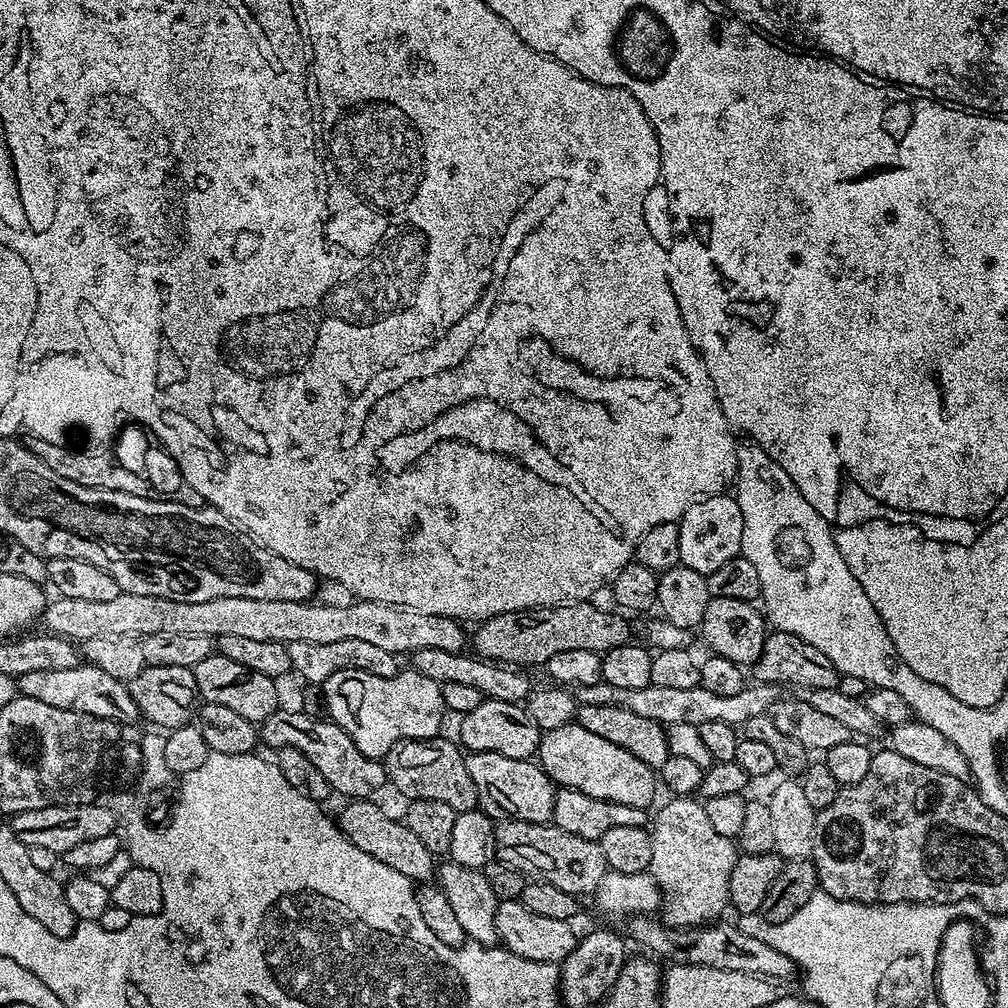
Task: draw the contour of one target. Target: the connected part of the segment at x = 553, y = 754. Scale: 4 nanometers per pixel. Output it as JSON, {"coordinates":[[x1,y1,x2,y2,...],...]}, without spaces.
{"coordinates":[[569,722,543,733,538,763,553,784,559,787,582,790,582,794,590,794,590,798,602,798,606,802,622,802,622,806,638,806,645,810,653,807,652,799,658,789,658,776,654,769,634,758,630,750,622,750,622,746,606,742,606,738,586,730,581,724]]}

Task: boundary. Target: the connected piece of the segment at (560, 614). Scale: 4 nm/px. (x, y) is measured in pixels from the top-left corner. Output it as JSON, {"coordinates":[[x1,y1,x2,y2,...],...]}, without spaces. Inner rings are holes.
{"coordinates":[[565,602,559,606,489,616,477,627,480,629,476,632,474,652,489,662,503,662,508,666,544,666,554,654,562,654,562,650,590,650,603,654,630,640,628,624,623,620,625,617,619,611,611,611,595,608,592,602]]}

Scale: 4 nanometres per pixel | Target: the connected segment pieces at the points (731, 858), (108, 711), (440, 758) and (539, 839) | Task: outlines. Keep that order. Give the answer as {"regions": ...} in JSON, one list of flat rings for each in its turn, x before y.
{"regions":[[[672,798,669,804,664,804,660,809,655,809,654,815,650,820,650,831,652,834,652,845,654,846,654,854,652,855,651,873,656,880,656,885,660,887,660,895,662,897,662,920,672,928,698,928,702,924,710,924,721,919,720,916,724,912,724,908,729,907,728,891,730,890,730,870,734,870,734,862,738,855,737,845,730,838,722,838,722,834,716,833,714,826,706,819,706,810,703,803,696,798]],[[77,662,70,668,30,670,30,674,18,677,18,692,22,696,38,698,38,702,46,702,46,706,58,706,67,712,106,718,121,726,127,726,132,719,140,716,129,685,118,678,110,678,106,670,87,662]],[[440,739,401,740,399,744,390,746,388,755,382,760,387,779,405,796,405,801,446,802,446,806,456,812,473,811,478,801,474,778,470,778,470,770,466,770,465,753,455,743,452,745,450,741]],[[507,818,496,824,495,859,577,898,583,897,583,892,595,893,598,882,609,871,597,841,578,838,578,834,570,834,554,823,535,824]]]}

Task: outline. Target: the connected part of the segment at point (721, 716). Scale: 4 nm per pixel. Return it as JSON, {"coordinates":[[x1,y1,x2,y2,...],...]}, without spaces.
{"coordinates":[[603,682,590,684,576,688,575,699,580,704,597,704,598,706,618,706,626,710,634,710,642,718,650,718,650,722,658,722,662,725,670,725,674,722,690,722,701,724,702,722,726,722,743,726,750,718,758,718,765,715,771,709,775,700,781,699,782,692,775,684,749,683,738,694,713,694,700,686,690,686,690,690,680,688,647,684,638,690,625,690,623,686,610,686]]}

